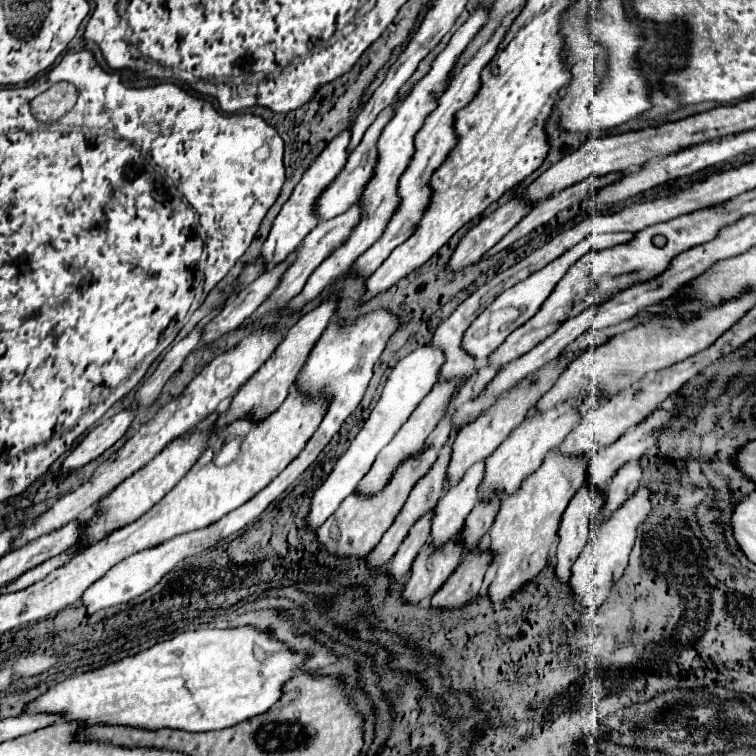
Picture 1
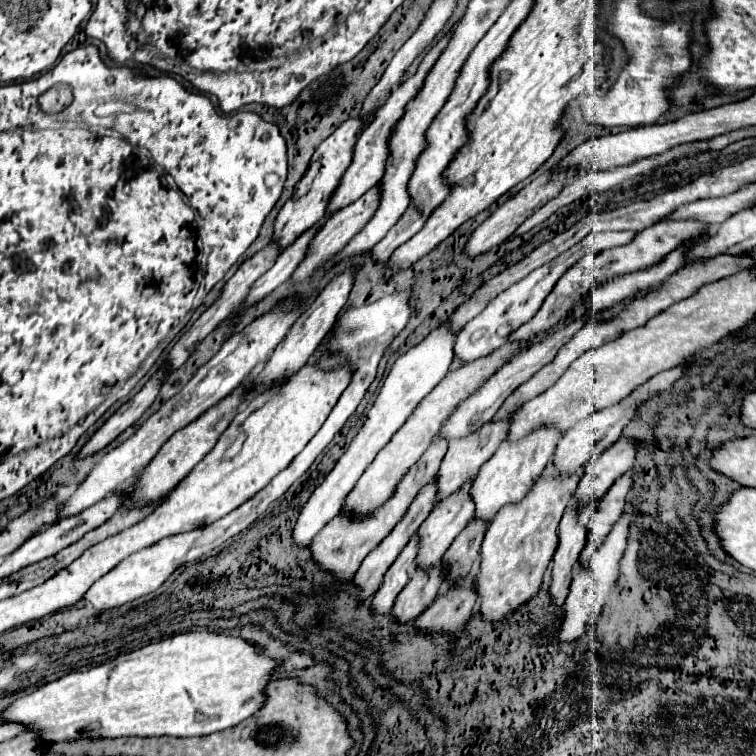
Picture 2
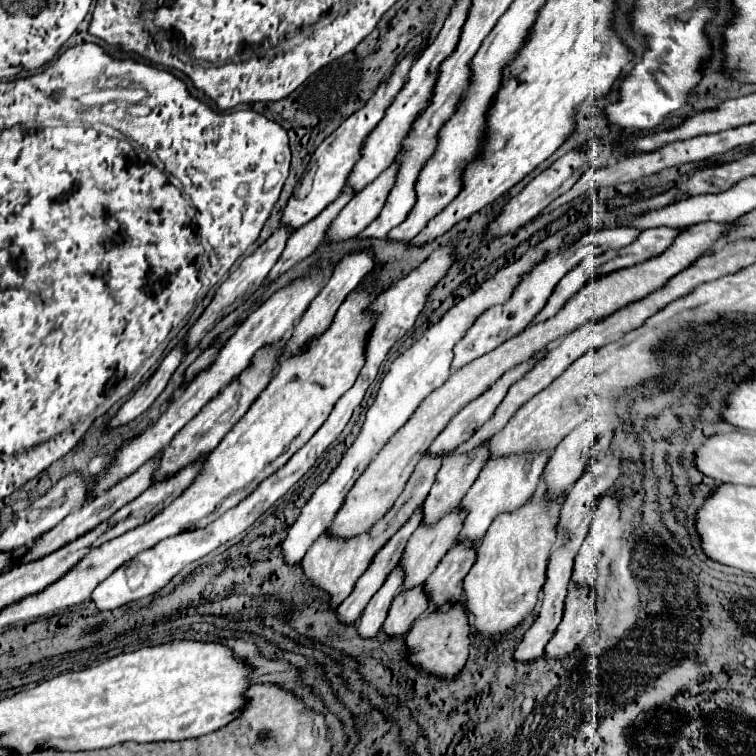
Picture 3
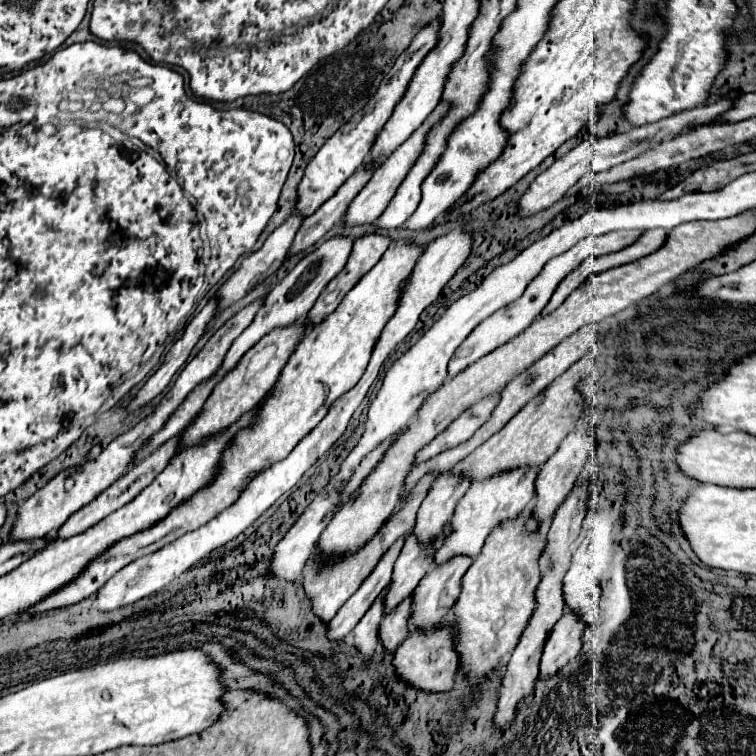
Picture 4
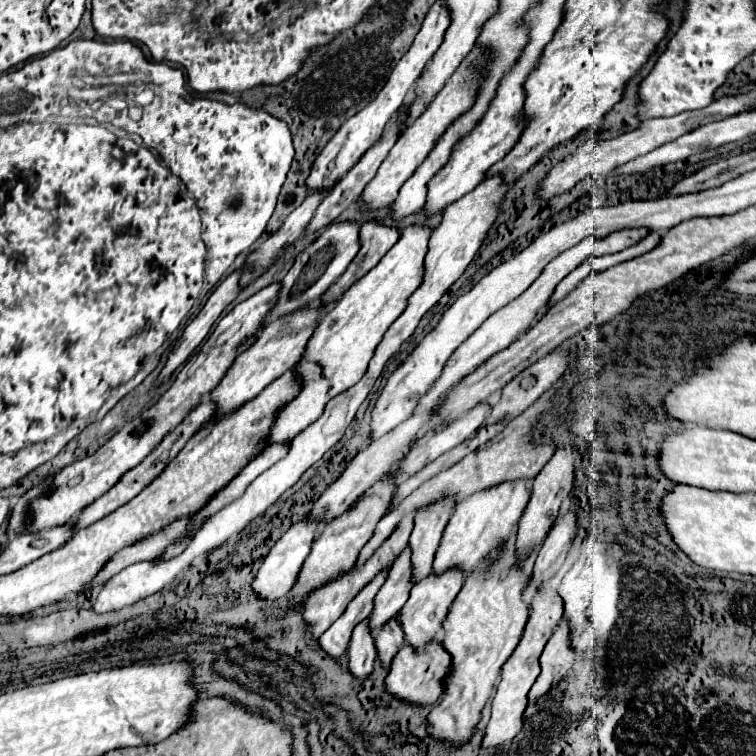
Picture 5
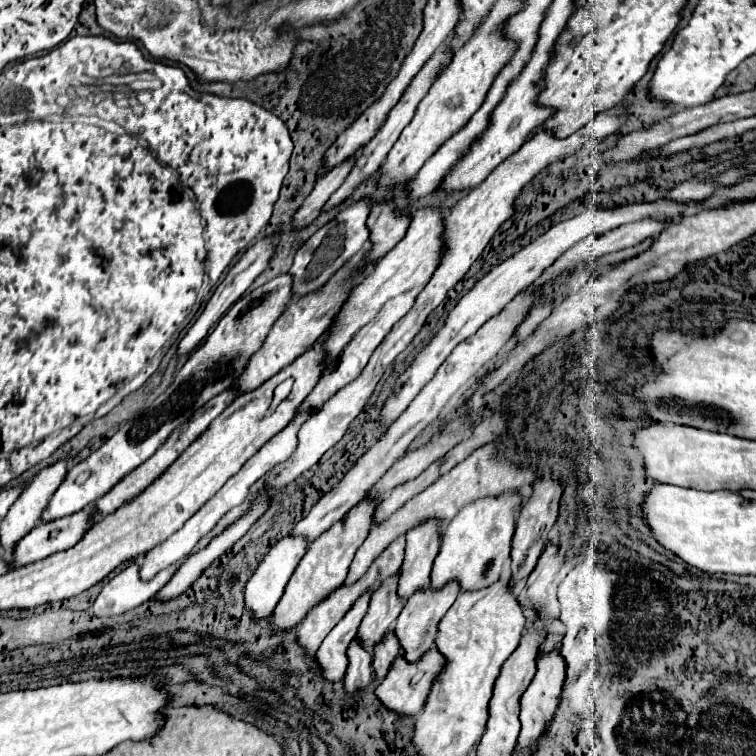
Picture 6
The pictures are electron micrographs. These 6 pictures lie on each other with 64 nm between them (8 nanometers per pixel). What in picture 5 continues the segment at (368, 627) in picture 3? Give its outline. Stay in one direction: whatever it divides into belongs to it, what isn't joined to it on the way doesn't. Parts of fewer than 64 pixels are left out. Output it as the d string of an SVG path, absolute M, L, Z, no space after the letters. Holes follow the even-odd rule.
M360 622L354 628L350 646L348 646L348 668L350 674L356 680L368 678L376 660L376 648L372 636L368 636L368 628L364 628L364 622Z

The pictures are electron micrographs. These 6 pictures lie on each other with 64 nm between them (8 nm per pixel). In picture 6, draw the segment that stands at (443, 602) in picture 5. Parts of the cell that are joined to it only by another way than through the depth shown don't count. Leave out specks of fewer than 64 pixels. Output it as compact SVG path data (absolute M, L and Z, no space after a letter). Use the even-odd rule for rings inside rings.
M452 584L452 588L444 588L444 592L432 592L432 588L428 588L428 592L420 592L420 596L412 596L412 600L406 602L404 610L400 612L400 616L396 620L394 634L398 638L400 650L404 652L404 658L408 662L418 662L428 650L434 648L438 622L448 612L448 608L454 604L456 596L458 596L456 584Z

